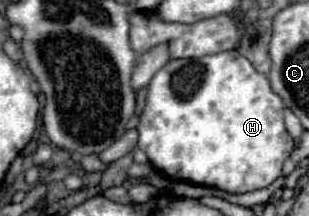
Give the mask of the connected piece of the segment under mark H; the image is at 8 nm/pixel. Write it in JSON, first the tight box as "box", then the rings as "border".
{"box":[137,51,293,193],"border":[[[237,51],[201,59],[175,59],[159,69],[147,87],[147,101],[137,125],[137,147],[147,153],[159,173],[173,181],[217,187],[227,193],[249,193],[281,177],[281,167],[293,151],[293,139],[283,123],[283,109],[285,105],[271,91],[267,75],[255,71],[251,61]]]}

